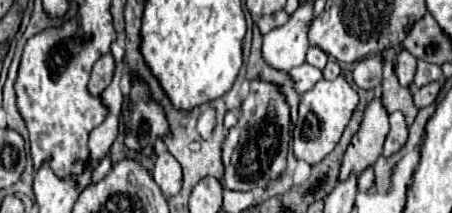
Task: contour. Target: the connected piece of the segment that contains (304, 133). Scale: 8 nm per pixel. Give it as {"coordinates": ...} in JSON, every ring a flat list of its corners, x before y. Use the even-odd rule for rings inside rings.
{"coordinates":[[338,76,332,82,320,80,312,90,304,92,300,96,300,106,298,106,298,124,292,132,294,156,298,160,306,160,310,166,314,166,322,158,326,158,334,150,334,146,338,144,356,106,358,106,358,94,344,80,344,76]]}

